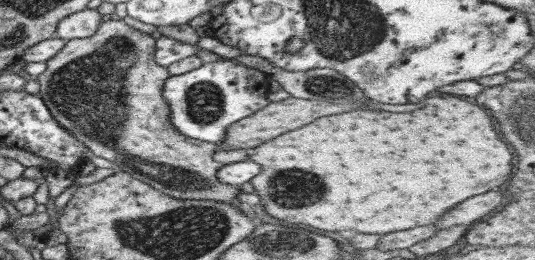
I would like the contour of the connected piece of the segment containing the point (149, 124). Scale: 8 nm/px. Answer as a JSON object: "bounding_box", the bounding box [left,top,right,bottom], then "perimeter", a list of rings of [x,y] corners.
{"bounding_box":[34,19,255,219],"perimeter":[[[106,19],[90,37],[64,40],[62,49],[51,59],[46,59],[45,64],[45,70],[34,77],[39,83],[37,95],[54,117],[55,123],[74,135],[74,139],[78,139],[96,157],[112,161],[117,170],[129,173],[174,199],[222,201],[255,219],[251,206],[236,198],[241,193],[240,188],[222,183],[216,178],[216,171],[223,166],[212,158],[217,145],[180,135],[169,125],[167,119],[170,109],[160,95],[162,84],[169,73],[154,61],[154,39],[149,34],[133,29],[124,24],[122,19]]]}

